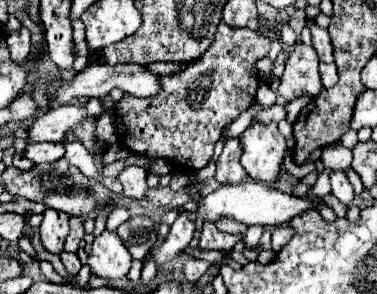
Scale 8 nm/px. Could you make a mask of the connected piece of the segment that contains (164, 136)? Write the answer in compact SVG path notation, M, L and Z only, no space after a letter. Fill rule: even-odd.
M220 24L216 38L208 52L188 64L188 68L176 76L164 76L162 78L162 90L156 96L150 98L136 98L124 94L124 98L118 104L116 110L116 132L120 144L130 148L136 154L150 156L150 158L164 158L168 160L174 168L182 172L196 172L212 160L214 154L214 144L218 142L222 128L236 120L256 98L256 88L258 88L258 70L256 70L256 60L264 58L270 50L270 40L260 36L260 32L252 28L232 28L228 24Z

